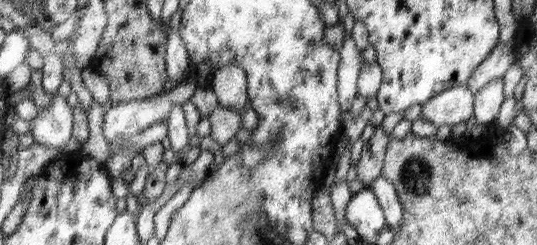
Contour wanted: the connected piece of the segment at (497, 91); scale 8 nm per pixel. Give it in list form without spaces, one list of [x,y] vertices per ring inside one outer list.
[[[503,78],[487,83],[479,93],[474,94],[474,118],[479,125],[495,126],[504,102]]]

